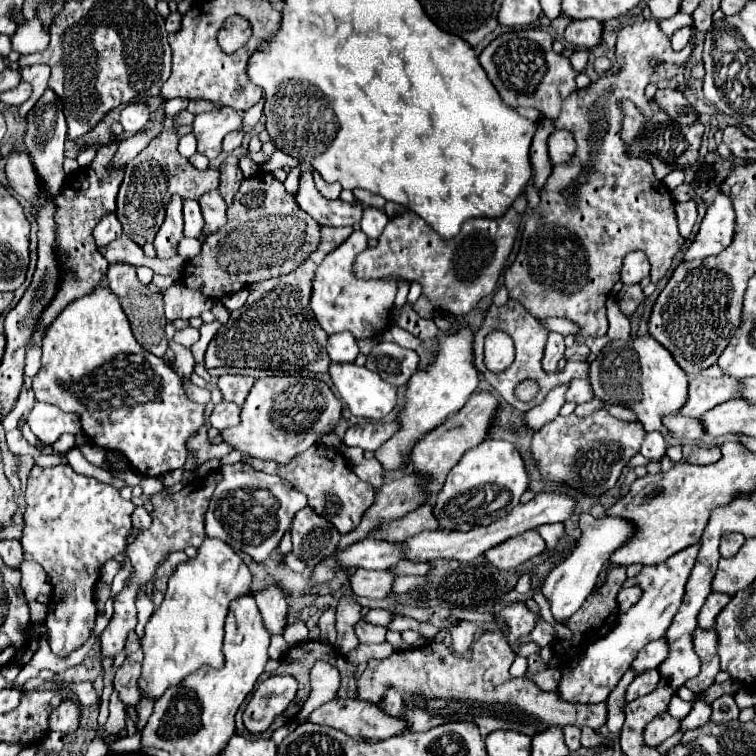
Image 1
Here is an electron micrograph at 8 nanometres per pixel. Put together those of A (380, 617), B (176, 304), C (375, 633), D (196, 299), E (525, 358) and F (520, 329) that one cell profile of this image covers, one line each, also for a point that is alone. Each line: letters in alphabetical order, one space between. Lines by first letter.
A
B D
C
E F

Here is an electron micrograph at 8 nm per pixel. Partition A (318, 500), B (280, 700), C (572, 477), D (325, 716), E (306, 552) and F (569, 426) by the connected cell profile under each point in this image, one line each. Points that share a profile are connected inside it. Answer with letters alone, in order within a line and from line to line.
A
B
C F
D
E

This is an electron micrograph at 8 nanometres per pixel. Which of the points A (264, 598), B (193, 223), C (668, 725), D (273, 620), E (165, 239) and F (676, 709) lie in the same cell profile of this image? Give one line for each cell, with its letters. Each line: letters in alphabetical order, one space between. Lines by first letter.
A D
B
C
E
F

